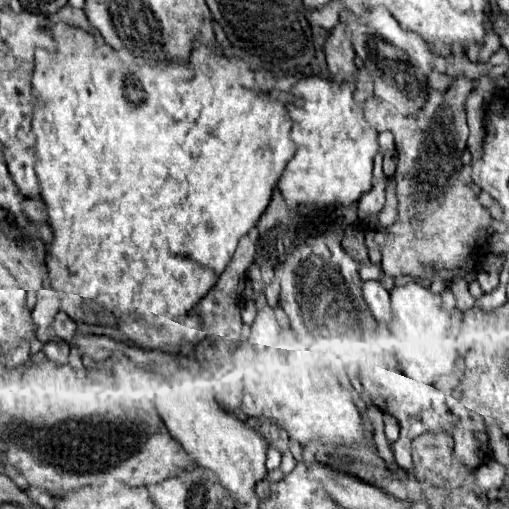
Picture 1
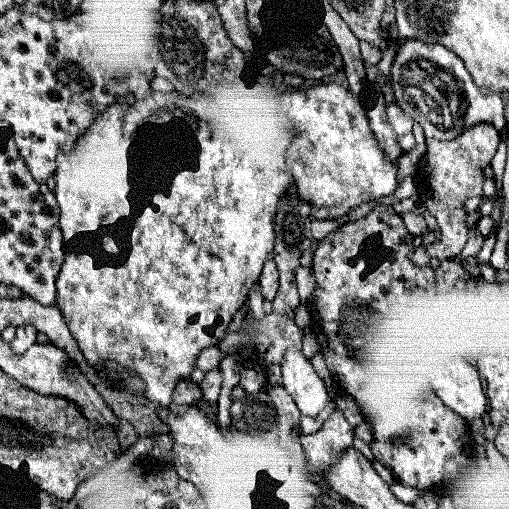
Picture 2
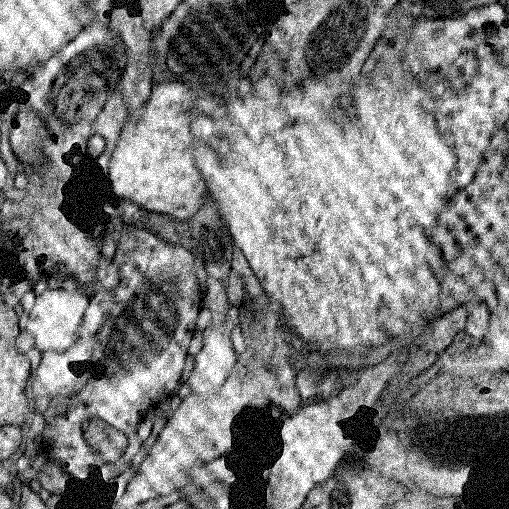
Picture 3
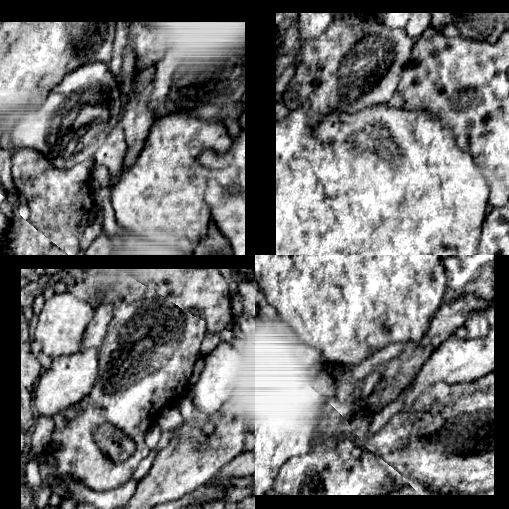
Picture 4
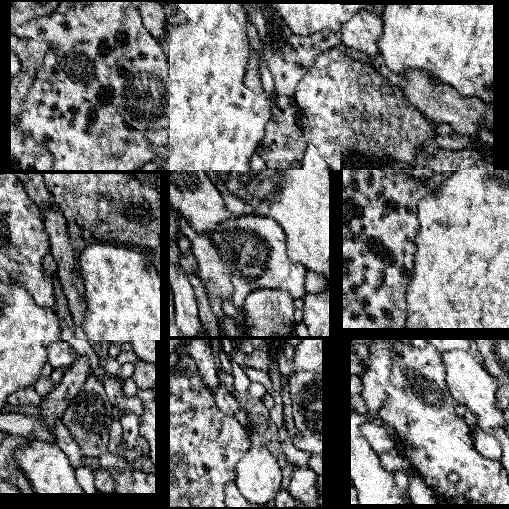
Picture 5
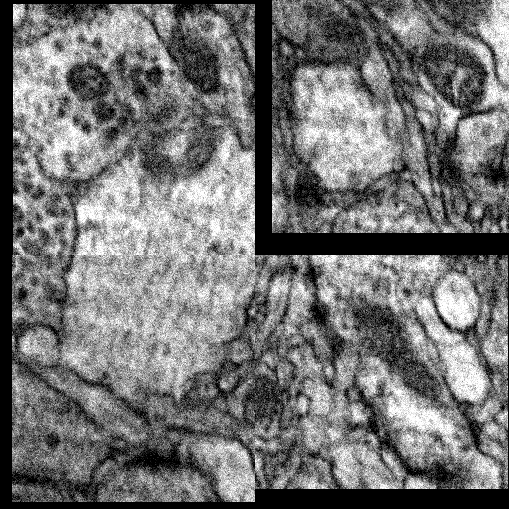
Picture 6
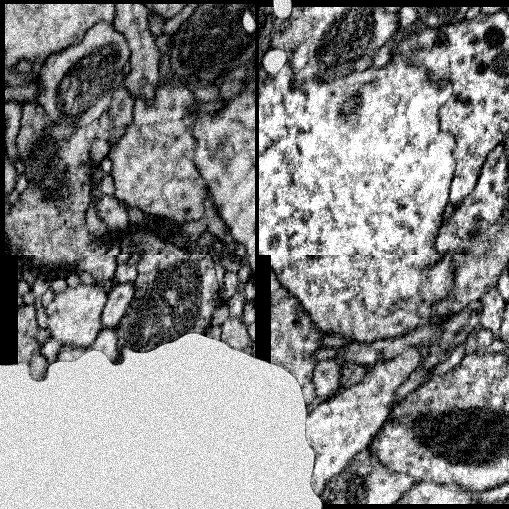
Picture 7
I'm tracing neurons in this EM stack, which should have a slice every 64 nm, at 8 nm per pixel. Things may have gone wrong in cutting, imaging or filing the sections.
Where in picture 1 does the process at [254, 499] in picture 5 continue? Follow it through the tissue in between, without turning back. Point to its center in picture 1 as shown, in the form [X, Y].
[418, 317]

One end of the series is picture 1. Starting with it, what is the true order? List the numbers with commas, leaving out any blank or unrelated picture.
1, 7, 3, 4, 2, 6, 5

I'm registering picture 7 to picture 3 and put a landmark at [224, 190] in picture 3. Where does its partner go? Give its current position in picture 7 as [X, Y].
[229, 194]

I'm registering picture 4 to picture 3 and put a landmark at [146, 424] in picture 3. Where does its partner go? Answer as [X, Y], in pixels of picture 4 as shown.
[155, 428]

